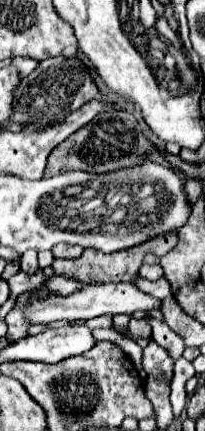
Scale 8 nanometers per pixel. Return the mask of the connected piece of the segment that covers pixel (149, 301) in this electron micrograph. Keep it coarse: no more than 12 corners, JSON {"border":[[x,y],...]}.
{"border":[[88,284],[70,296],[36,298],[32,324],[160,310],[134,284]]}

